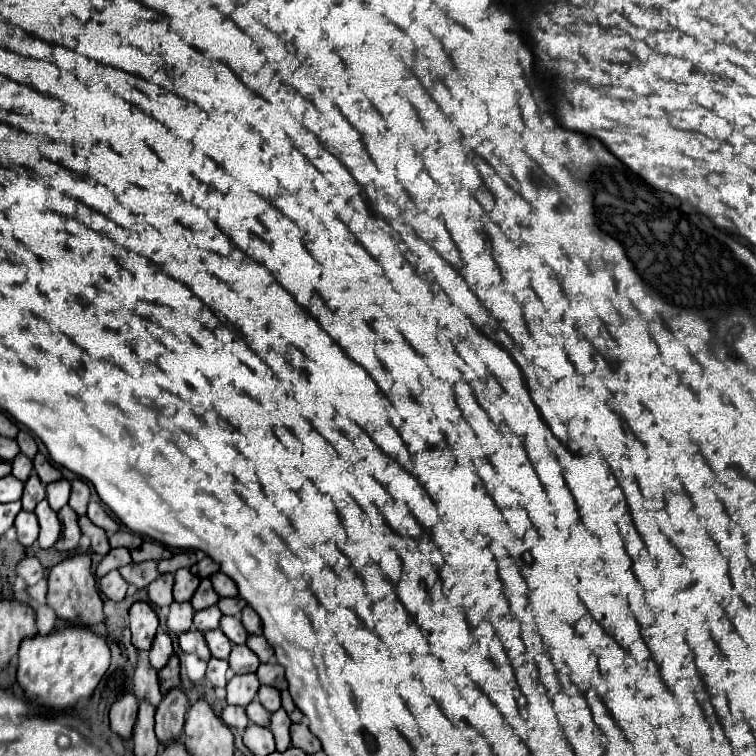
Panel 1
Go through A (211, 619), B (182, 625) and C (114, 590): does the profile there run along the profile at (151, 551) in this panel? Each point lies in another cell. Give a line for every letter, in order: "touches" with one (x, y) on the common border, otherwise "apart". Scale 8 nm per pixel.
A: apart
B: apart
C: apart

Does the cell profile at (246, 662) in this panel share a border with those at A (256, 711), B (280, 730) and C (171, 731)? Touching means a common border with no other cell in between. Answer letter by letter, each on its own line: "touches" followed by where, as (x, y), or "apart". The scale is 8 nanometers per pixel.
A: apart
B: apart
C: apart

